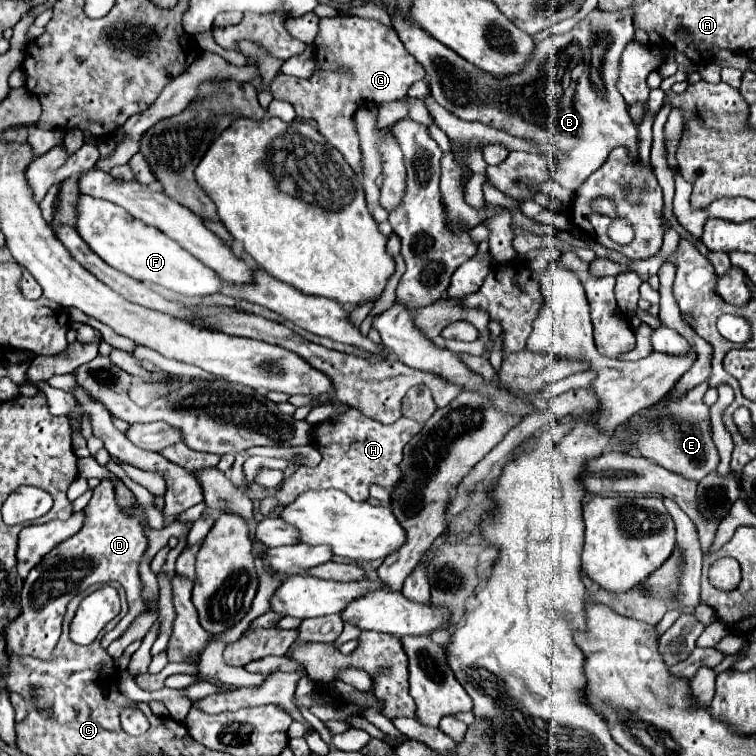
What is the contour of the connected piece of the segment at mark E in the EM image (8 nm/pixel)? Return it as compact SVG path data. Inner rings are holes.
M702 383L702 385L692 387L678 399L666 397L662 403L656 403L658 419L662 419L662 423L646 421L646 419L654 419L654 405L638 411L636 417L630 417L626 429L632 433L632 439L634 439L632 443L640 451L640 455L654 461L656 465L660 465L664 469L670 469L670 471L684 475L686 479L694 479L694 481L700 481L706 473L716 471L718 453L714 451L714 443L712 443L710 411L702 401L706 391L708 391L708 383Z

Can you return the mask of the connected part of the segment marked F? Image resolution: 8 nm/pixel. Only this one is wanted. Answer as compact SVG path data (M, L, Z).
M82 195L78 203L78 233L88 243L88 247L110 267L142 283L162 285L184 297L206 297L222 289L220 277L210 267L206 267L194 255L186 253L160 229L130 217L122 207L110 201Z

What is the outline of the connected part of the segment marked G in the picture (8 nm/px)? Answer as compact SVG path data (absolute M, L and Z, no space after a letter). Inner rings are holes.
M320 19L314 49L318 51L318 63L322 63L322 71L318 71L318 75L312 75L310 79L276 75L268 83L268 91L274 99L288 101L296 109L298 119L312 117L318 123L318 131L346 157L350 167L354 167L354 171L362 177L360 143L352 119L356 109L364 103L382 105L384 101L398 101L400 97L406 97L410 85L426 77L424 69L412 55L408 55L396 31L374 19ZM336 65L346 65L350 69L350 75L334 71Z

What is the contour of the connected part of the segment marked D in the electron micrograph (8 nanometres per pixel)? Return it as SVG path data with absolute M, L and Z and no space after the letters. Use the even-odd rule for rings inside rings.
M102 481L86 507L86 521L84 527L72 535L70 539L62 541L56 549L50 551L48 559L44 557L24 581L20 603L20 615L6 627L6 651L12 655L28 655L48 660L52 657L52 649L58 643L60 625L66 615L66 607L70 599L88 589L94 583L108 583L118 581L126 589L130 611L128 615L102 637L102 647L106 649L114 639L118 639L130 623L144 611L142 599L142 581L138 573L140 559L148 547L148 539L144 535L144 517L142 515L124 515L116 503L116 491L110 481Z

